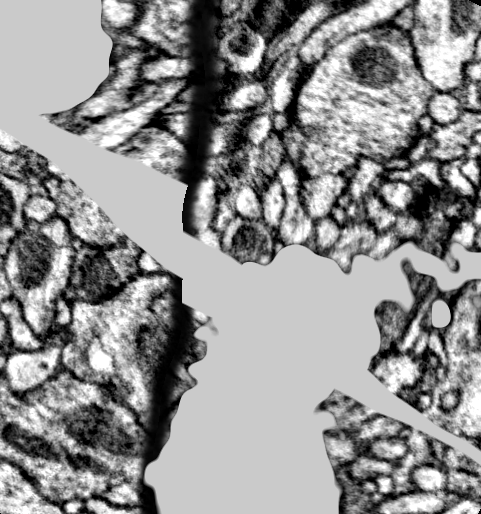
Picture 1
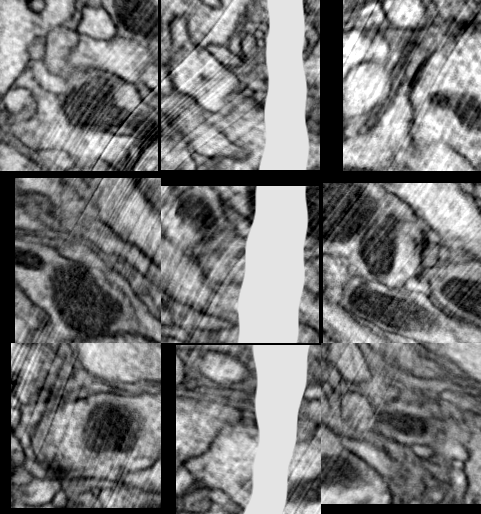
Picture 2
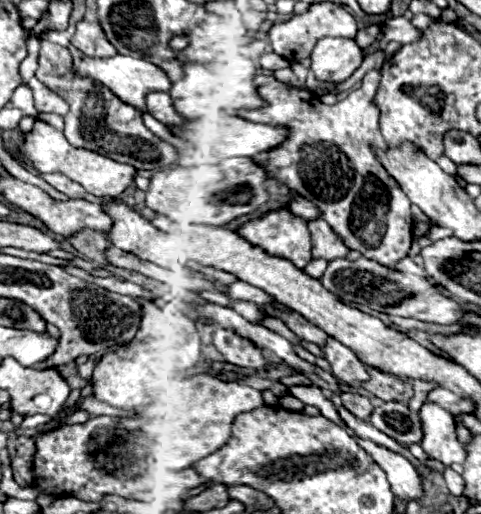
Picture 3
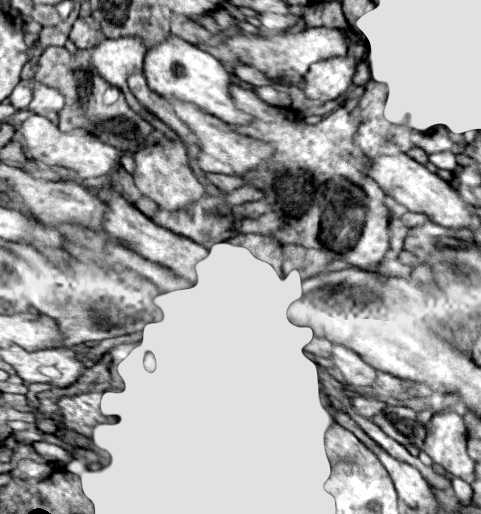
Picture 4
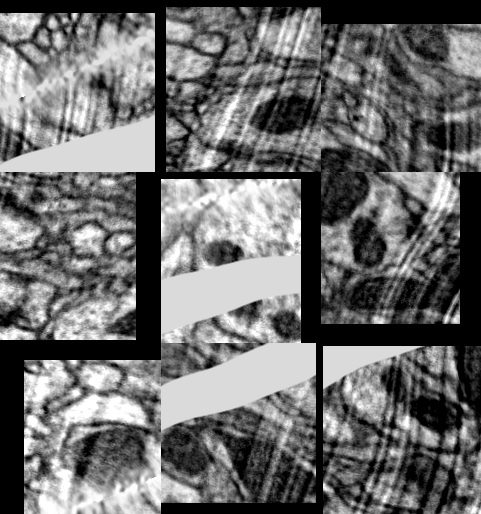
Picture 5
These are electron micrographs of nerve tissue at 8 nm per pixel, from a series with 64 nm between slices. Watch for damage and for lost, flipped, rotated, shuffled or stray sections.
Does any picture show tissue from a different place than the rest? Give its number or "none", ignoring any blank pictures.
1

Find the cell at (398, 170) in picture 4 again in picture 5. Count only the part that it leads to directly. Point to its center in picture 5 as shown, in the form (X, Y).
(418, 176)

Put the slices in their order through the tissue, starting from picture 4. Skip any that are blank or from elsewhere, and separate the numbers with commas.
4, 3, 2, 5

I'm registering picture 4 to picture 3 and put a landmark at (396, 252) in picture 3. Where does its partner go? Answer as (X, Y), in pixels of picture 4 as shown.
(376, 252)

